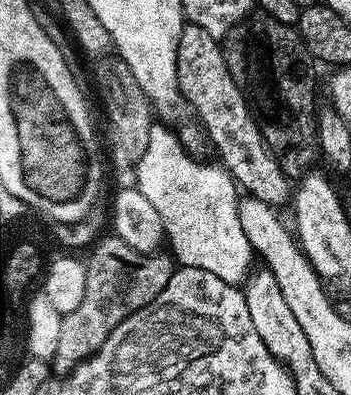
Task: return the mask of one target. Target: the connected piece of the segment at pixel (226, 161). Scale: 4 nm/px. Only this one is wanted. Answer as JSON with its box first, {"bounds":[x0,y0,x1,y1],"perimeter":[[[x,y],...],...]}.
{"bounds":[177,22,291,209],"perimeter":[[[186,22],[177,46],[177,76],[179,89],[189,103],[196,122],[203,128],[208,142],[217,146],[221,154],[220,166],[233,176],[238,188],[274,209],[281,209],[284,203],[286,206],[291,199],[290,176],[285,174],[266,147],[253,114],[245,104],[243,93],[227,69],[222,44],[211,37],[207,29],[199,29],[199,25]]]}

